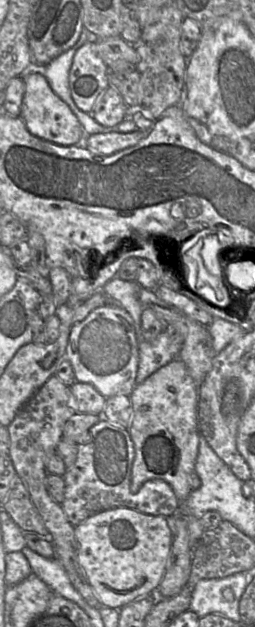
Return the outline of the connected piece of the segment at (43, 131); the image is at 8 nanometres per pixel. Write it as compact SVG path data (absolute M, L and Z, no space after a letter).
M38 73L23 77L25 93L20 117L25 122L28 131L43 140L62 146L83 145L84 130L70 107L50 87L47 79Z

